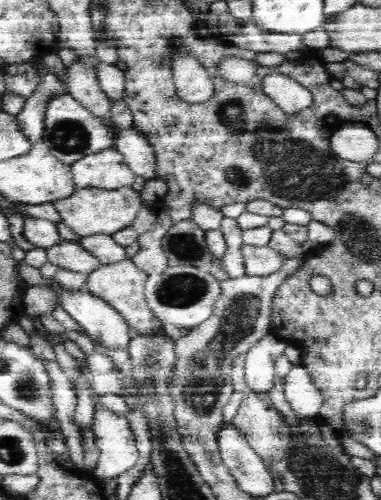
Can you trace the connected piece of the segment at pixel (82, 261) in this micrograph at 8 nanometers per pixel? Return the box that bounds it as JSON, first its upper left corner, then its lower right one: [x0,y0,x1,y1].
[47,240,102,273]

